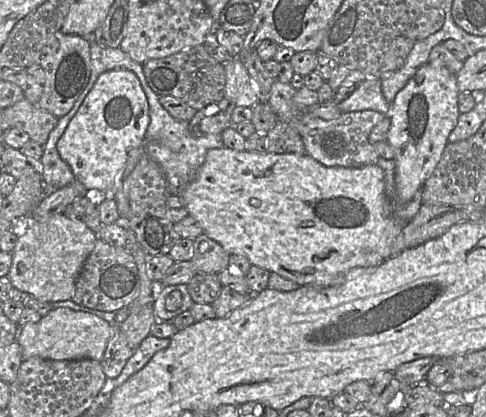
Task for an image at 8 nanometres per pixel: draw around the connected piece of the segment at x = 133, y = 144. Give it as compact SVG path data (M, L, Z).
M126 69L102 73L57 142L57 151L71 168L75 180L87 189L105 192L113 188L116 174L125 168L129 152L143 146L150 123L149 105L137 76Z

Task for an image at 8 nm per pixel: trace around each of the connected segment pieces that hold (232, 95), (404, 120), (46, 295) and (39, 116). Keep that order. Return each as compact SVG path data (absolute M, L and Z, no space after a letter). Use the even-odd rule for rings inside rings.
M237 57L223 62L226 73L225 97L236 106L253 107L259 102L259 87Z
M429 62L418 68L404 88L396 95L387 116L390 118L390 129L387 141L395 152L395 190L400 203L411 201L433 173L448 144L448 136L455 128L460 111L458 109L459 88L457 75L444 66L433 66Z
M30 214L23 220L7 274L12 287L42 302L71 300L76 280L95 247L96 233L81 219L71 219L65 214L56 214L47 220L34 220Z
M25 98L5 108L4 117L11 128L24 130L32 141L42 147L58 121L54 115L36 107Z

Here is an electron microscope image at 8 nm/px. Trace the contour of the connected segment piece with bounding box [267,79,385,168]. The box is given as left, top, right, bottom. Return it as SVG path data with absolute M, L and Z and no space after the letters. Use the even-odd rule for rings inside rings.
M276 79L271 86L267 102L278 120L286 122L298 131L307 155L327 167L353 168L376 165L379 155L369 141L369 134L372 128L385 117L384 114L374 110L362 110L342 113L338 118L330 120L312 117L307 111L298 110L293 105L295 92L296 89L290 83L282 83Z

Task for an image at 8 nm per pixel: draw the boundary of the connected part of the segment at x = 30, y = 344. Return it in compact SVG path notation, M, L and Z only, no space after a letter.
M69 308L50 310L36 323L19 327L17 342L22 349L22 362L30 357L50 360L92 359L101 361L112 336L112 325L94 314Z

